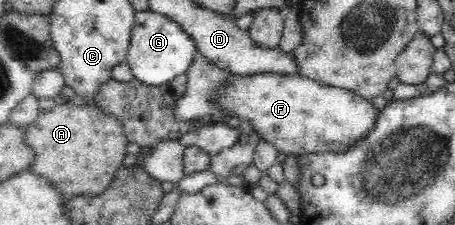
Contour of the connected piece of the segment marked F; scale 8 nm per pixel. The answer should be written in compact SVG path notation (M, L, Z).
M234 74L216 93L222 111L230 111L231 117L249 120L260 134L260 140L272 143L287 155L346 153L374 129L379 113L370 100L350 90L323 85L300 75Z

